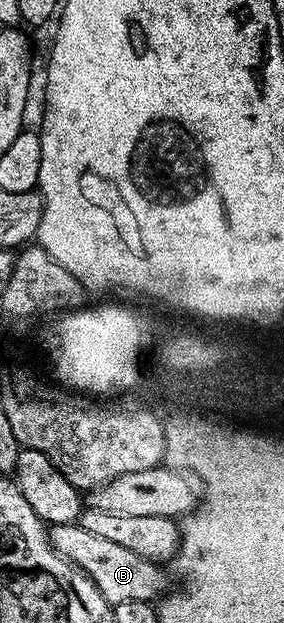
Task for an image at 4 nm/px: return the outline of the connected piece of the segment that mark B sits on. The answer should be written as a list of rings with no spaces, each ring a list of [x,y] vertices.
[[[77,523],[50,526],[49,536],[51,546],[61,556],[68,557],[74,565],[84,569],[93,583],[97,583],[101,595],[105,595],[105,599],[113,607],[117,603],[130,603],[133,599],[155,603],[168,592],[167,573],[163,570],[166,568],[162,564],[147,561],[118,543],[92,535]]]

